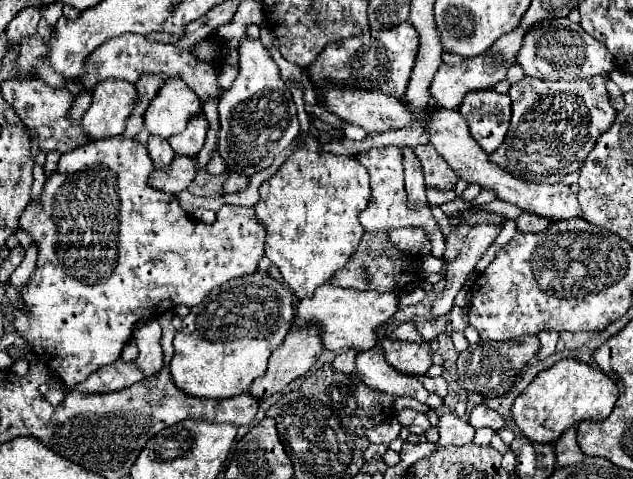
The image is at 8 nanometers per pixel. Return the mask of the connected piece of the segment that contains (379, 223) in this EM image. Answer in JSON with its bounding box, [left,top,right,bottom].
[356,147,444,259]

